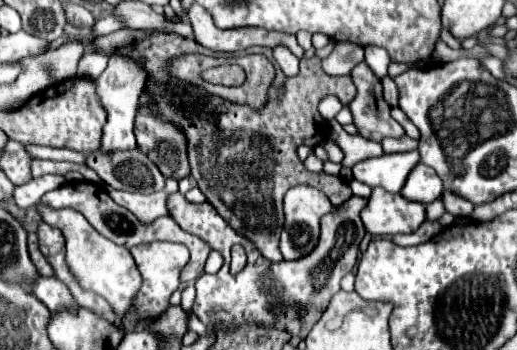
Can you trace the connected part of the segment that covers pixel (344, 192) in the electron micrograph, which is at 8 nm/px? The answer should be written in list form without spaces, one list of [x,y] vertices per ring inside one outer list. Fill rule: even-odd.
[[[152,33],[142,41],[134,41],[134,45],[124,45],[116,51],[116,55],[130,57],[138,61],[146,71],[146,93],[150,101],[150,113],[158,113],[162,121],[174,125],[186,137],[188,161],[190,161],[190,177],[196,181],[200,191],[206,195],[208,203],[230,223],[234,231],[250,239],[256,249],[272,263],[280,263],[284,257],[278,249],[284,213],[282,213],[282,197],[294,185],[310,185],[326,193],[334,207],[342,205],[352,197],[348,183],[342,177],[334,175],[316,175],[304,169],[302,161],[296,155],[298,145],[314,145],[324,139],[324,119],[320,117],[318,129],[318,103],[326,95],[336,95],[342,103],[350,103],[356,95],[356,87],[350,75],[330,77],[322,71],[320,59],[312,57],[310,61],[300,63],[300,73],[296,77],[286,79],[273,58],[273,50],[268,47],[254,46],[242,51],[243,55],[264,54],[276,68],[276,77],[270,87],[268,101],[262,109],[254,109],[250,105],[232,103],[228,99],[210,95],[202,87],[194,87],[190,83],[180,83],[166,69],[170,69],[172,61],[180,55],[212,55],[210,49],[204,49],[200,43],[192,39],[182,39],[166,33]],[[284,85],[284,95],[280,105],[274,103],[274,87]],[[240,133],[252,133],[252,151],[240,149]]]

